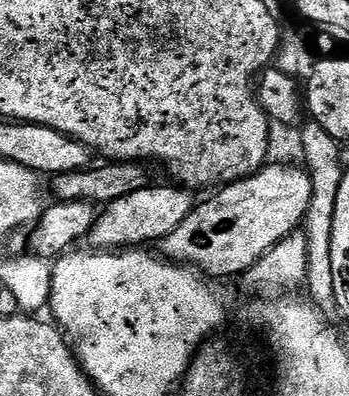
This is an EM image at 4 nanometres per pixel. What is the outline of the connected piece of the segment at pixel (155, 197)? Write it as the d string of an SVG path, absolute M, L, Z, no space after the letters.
M176 184L161 185L140 189L123 199L115 199L110 205L104 206L98 212L97 219L93 223L93 229L89 232L87 241L97 251L120 251L134 247L149 247L154 243L160 243L164 237L171 235L187 215L191 215L195 204L194 194L184 187Z

